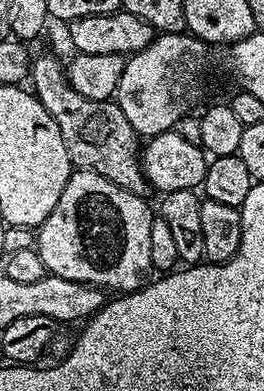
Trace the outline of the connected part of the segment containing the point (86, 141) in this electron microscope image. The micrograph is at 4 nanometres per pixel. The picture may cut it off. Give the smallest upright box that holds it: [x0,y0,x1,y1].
[31,55,147,194]

